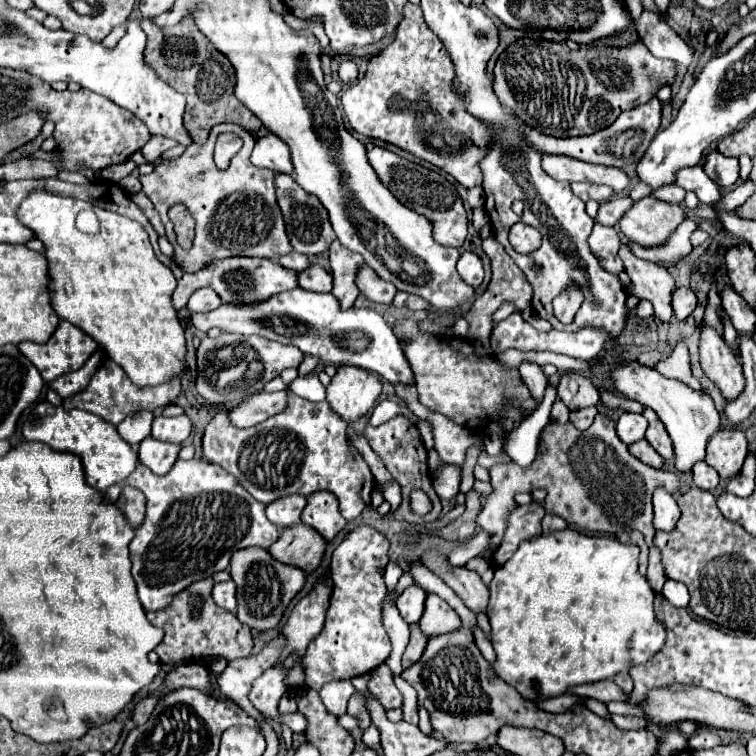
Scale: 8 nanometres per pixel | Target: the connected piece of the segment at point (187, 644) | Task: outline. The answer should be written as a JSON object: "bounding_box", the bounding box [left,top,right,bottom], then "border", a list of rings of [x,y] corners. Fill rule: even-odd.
{"bounding_box":[148,577,252,665],"border":[[[206,577],[204,581],[196,581],[188,585],[188,589],[180,591],[166,609],[148,613],[148,621],[164,629],[164,639],[156,647],[162,665],[170,665],[176,661],[198,661],[210,655],[224,657],[226,661],[234,661],[250,655],[252,633],[248,625],[240,623],[234,613],[220,609],[214,603],[212,585],[214,585],[212,577]]]}

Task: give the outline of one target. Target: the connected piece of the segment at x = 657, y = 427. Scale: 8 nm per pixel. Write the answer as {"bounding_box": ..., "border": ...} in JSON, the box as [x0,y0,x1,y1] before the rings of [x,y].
{"bounding_box":[642,409,674,459],"border":[[[644,409],[642,413],[648,419],[648,431],[646,431],[646,439],[650,441],[650,445],[664,457],[664,459],[672,459],[674,457],[674,449],[672,449],[672,441],[662,425],[662,421],[656,417],[656,413],[652,409]]]}

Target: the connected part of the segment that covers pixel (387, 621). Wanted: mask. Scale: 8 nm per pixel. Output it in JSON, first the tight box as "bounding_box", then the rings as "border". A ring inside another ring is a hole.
{"bounding_box":[382,593,410,675],"border":[[[388,593],[386,595],[384,613],[382,613],[384,615],[384,627],[386,627],[386,631],[390,635],[390,641],[392,641],[392,653],[390,653],[388,661],[386,661],[386,665],[392,669],[392,673],[400,675],[402,673],[400,661],[402,661],[402,653],[404,653],[404,649],[408,645],[410,631],[408,631],[408,624],[400,616],[398,609],[392,603],[388,603],[388,599],[392,595],[394,593]]]}

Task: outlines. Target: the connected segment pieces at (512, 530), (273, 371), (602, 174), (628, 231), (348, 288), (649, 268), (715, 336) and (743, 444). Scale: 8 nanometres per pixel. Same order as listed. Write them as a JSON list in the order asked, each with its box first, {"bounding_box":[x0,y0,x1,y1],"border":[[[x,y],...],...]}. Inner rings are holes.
[{"bounding_box":[492,501,546,567],"border":[[[536,501],[528,503],[528,505],[516,505],[508,517],[508,525],[506,525],[506,531],[504,531],[504,537],[502,537],[502,543],[500,547],[492,553],[492,567],[500,567],[504,565],[512,553],[518,549],[518,545],[526,539],[532,539],[536,535],[542,533],[542,517],[546,515],[544,507]]]},{"bounding_box":[248,335,304,393],"border":[[[250,335],[248,337],[248,343],[256,351],[258,361],[264,367],[260,381],[254,385],[254,393],[262,391],[262,387],[270,379],[278,377],[284,369],[298,367],[302,363],[302,359],[304,359],[304,355],[300,353],[300,349],[294,349],[292,345],[280,345],[280,343],[274,343],[274,341],[256,337],[256,335]]]},{"bounding_box":[542,153,628,193],"border":[[[542,153],[542,169],[556,181],[588,181],[594,185],[608,185],[616,193],[628,187],[628,175],[622,169],[604,167],[592,163],[582,163],[564,155]]]},{"bounding_box":[620,197,686,247],"border":[[[644,197],[640,201],[636,201],[628,213],[620,219],[620,231],[634,243],[642,245],[642,247],[660,247],[670,235],[672,231],[686,219],[686,213],[680,205],[676,203],[666,203],[666,201],[658,201],[656,197]]]},{"bounding_box":[330,241,364,309],"border":[[[334,241],[330,245],[330,267],[334,275],[334,289],[332,293],[338,297],[340,305],[344,309],[350,309],[360,295],[360,289],[356,287],[356,275],[360,267],[364,265],[364,259],[346,247],[340,245],[340,241]]]},{"bounding_box":[620,245,674,323],"border":[[[628,245],[620,247],[620,259],[624,261],[624,269],[632,279],[632,291],[634,295],[640,295],[642,299],[648,299],[654,305],[656,319],[662,323],[670,323],[672,319],[672,291],[674,291],[674,279],[672,275],[650,263],[642,261],[632,255]]]},{"bounding_box":[700,321,744,401],"border":[[[702,321],[700,331],[700,365],[706,377],[722,391],[722,395],[732,401],[744,391],[742,365],[736,355],[728,349],[722,335]]]},{"bounding_box":[706,429,748,481],"border":[[[720,429],[706,447],[706,463],[714,467],[720,479],[728,481],[740,473],[748,455],[748,439],[740,429]]]}]

